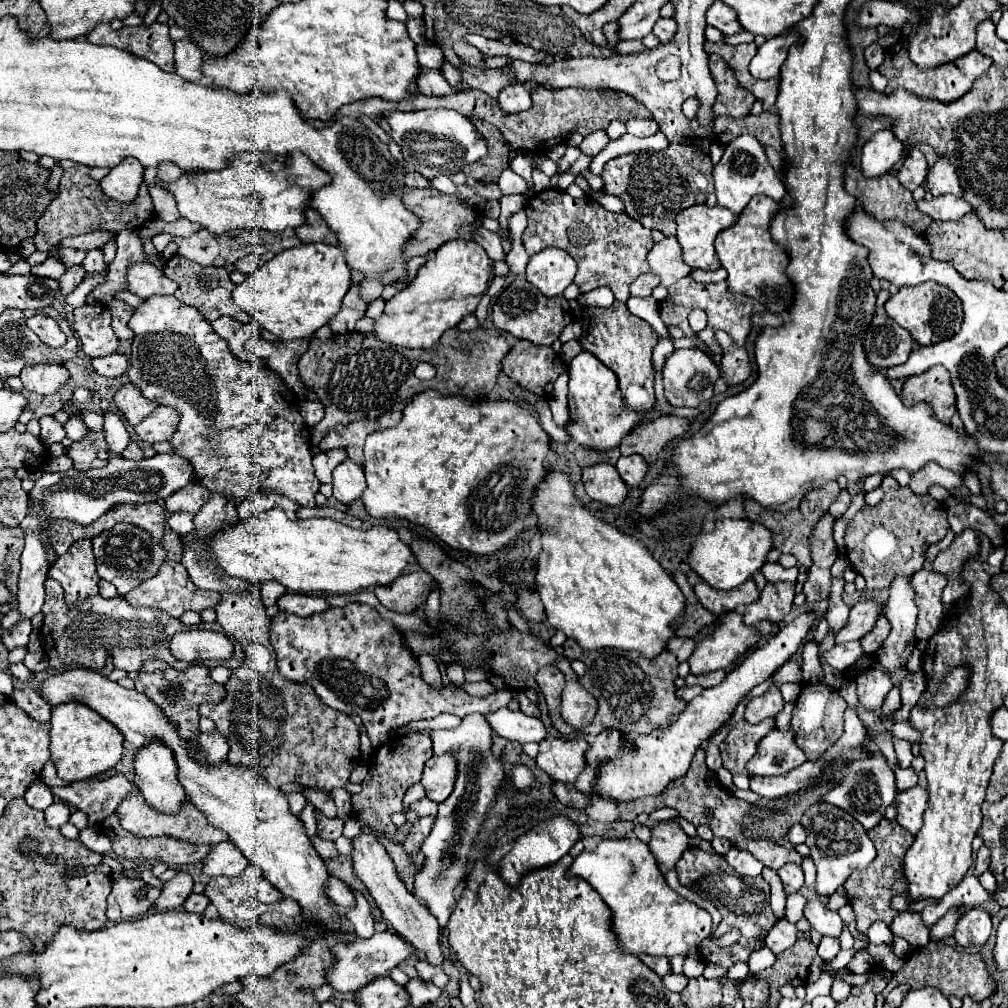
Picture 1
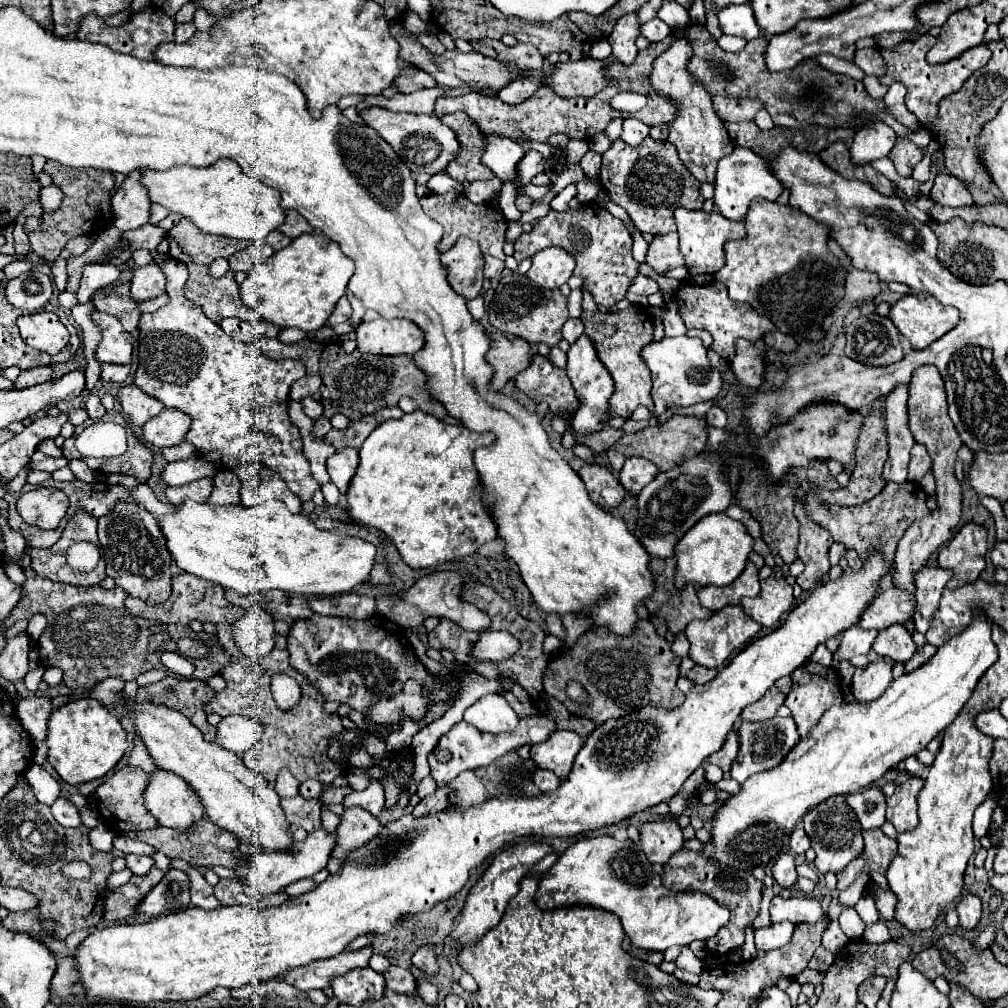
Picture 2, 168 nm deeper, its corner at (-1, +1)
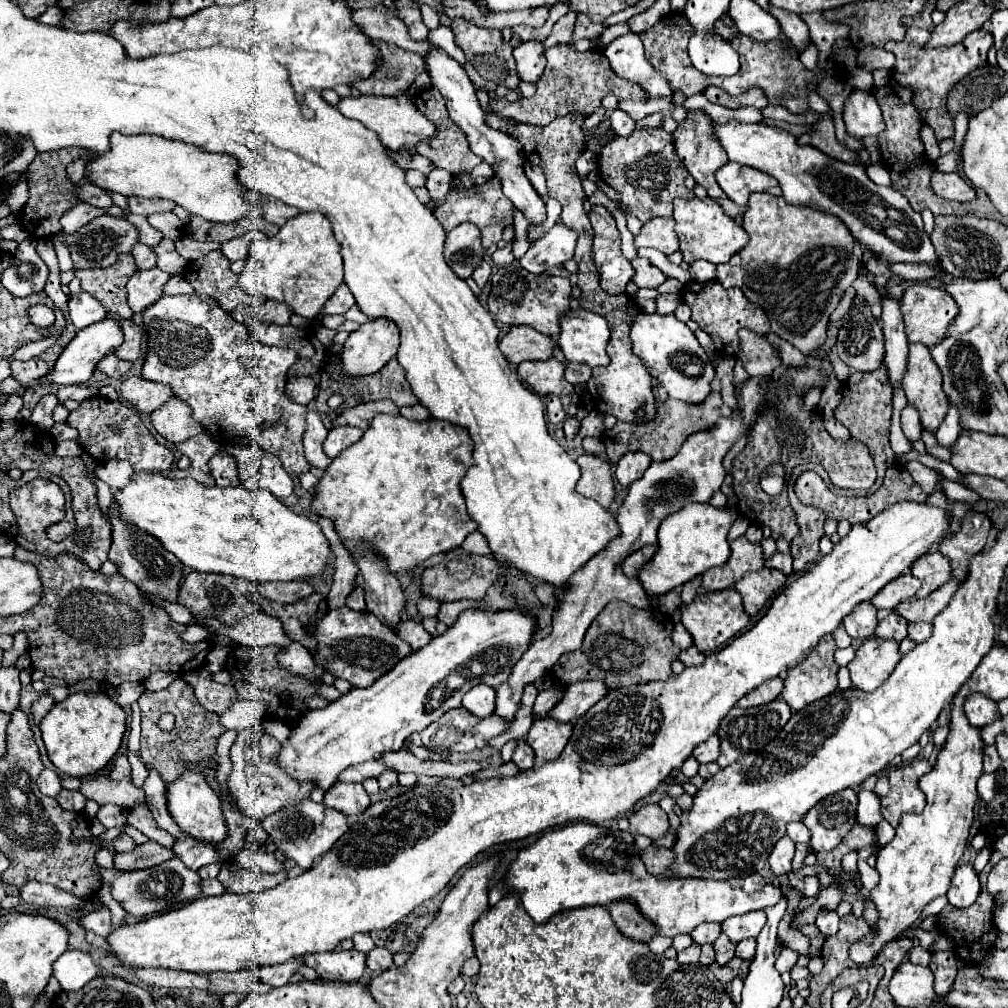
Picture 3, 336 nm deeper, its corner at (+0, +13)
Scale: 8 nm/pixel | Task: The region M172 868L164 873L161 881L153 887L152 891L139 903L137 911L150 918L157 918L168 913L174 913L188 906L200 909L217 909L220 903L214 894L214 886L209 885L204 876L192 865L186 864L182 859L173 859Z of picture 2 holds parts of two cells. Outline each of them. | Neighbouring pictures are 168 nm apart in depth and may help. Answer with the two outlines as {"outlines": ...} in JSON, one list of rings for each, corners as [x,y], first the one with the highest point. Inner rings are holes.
{"outlines":[[[[173,859],[172,868],[186,871],[191,881],[190,886],[190,906],[200,909],[217,909],[220,903],[214,894],[214,886],[209,885],[204,876],[192,865],[186,864],[182,859]]],[[[171,868],[139,903],[137,911],[150,918],[174,913],[190,906],[191,881],[186,871]]]]}

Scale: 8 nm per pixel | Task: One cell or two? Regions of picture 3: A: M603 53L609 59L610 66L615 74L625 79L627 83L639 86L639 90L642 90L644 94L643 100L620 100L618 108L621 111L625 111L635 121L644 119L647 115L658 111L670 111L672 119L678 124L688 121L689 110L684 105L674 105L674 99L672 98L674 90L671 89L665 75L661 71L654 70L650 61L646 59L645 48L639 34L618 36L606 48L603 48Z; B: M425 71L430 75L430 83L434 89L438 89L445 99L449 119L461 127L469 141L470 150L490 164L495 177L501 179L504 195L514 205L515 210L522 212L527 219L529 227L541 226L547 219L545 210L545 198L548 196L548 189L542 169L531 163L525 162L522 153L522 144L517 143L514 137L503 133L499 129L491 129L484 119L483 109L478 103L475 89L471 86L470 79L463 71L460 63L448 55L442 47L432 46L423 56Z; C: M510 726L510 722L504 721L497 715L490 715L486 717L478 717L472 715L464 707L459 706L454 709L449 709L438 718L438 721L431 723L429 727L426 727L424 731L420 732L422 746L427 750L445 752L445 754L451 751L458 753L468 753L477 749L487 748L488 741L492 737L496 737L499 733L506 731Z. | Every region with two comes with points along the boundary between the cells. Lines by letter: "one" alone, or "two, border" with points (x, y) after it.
A: one
B: two, border (525, 162), (522, 165), (523, 172), (531, 186), (543, 199)
C: one

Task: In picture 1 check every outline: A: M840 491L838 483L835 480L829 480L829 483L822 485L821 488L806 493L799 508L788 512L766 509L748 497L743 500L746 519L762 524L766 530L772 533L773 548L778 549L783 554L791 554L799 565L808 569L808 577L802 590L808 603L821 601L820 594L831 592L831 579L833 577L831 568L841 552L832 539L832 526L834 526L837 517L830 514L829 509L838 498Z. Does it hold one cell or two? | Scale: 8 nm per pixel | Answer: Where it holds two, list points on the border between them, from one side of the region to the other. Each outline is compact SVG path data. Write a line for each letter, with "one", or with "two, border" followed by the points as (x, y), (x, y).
A: two, border (828, 511), (817, 520), (808, 536), (811, 559), (809, 568)

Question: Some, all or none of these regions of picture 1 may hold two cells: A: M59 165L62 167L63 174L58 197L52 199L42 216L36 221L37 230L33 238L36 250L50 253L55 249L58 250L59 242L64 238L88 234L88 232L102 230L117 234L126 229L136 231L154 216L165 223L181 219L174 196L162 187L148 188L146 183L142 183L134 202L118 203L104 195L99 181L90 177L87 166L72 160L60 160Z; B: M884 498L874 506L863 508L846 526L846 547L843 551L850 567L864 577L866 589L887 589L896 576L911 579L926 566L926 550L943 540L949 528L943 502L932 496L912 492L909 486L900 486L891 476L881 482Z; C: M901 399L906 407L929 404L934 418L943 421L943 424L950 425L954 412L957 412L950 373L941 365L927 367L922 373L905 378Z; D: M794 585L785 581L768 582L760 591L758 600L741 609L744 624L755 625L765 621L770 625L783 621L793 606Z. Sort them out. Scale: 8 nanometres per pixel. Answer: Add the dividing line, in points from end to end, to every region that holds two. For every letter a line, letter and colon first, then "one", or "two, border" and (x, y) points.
A: two, border (149, 188), (148, 193), (151, 197), (155, 215)
B: one
C: one
D: one

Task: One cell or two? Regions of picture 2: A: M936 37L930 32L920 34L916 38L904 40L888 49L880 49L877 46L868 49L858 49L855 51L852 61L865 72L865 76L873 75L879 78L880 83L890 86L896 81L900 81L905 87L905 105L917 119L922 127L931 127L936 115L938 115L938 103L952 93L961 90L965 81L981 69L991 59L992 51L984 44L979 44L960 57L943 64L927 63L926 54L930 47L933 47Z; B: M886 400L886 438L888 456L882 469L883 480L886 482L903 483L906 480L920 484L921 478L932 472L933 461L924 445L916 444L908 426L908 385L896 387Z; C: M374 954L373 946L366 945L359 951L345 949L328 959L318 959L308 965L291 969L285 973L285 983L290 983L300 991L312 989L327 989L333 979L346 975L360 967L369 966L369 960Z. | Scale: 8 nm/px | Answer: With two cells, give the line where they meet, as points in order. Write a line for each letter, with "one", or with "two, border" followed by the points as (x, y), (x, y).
A: two, border (880, 49), (885, 70), (879, 77)
B: two, border (916, 444), (909, 451), (907, 479)
C: one

